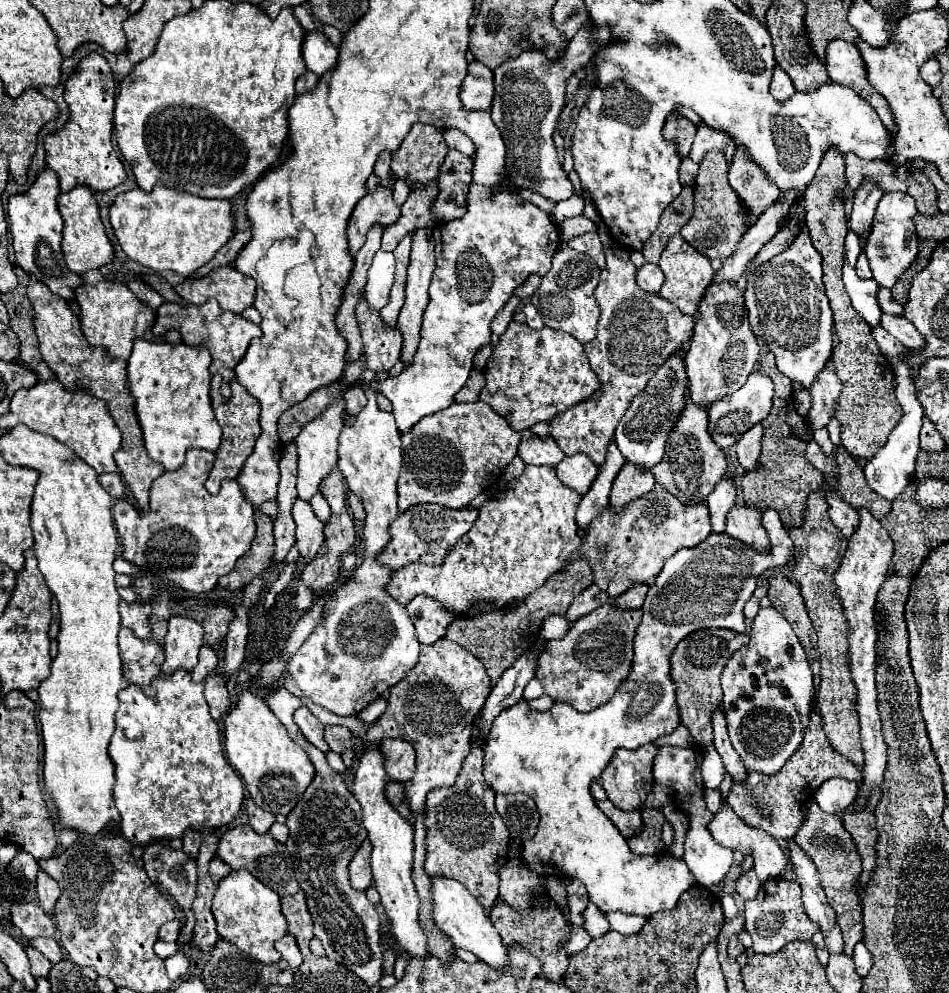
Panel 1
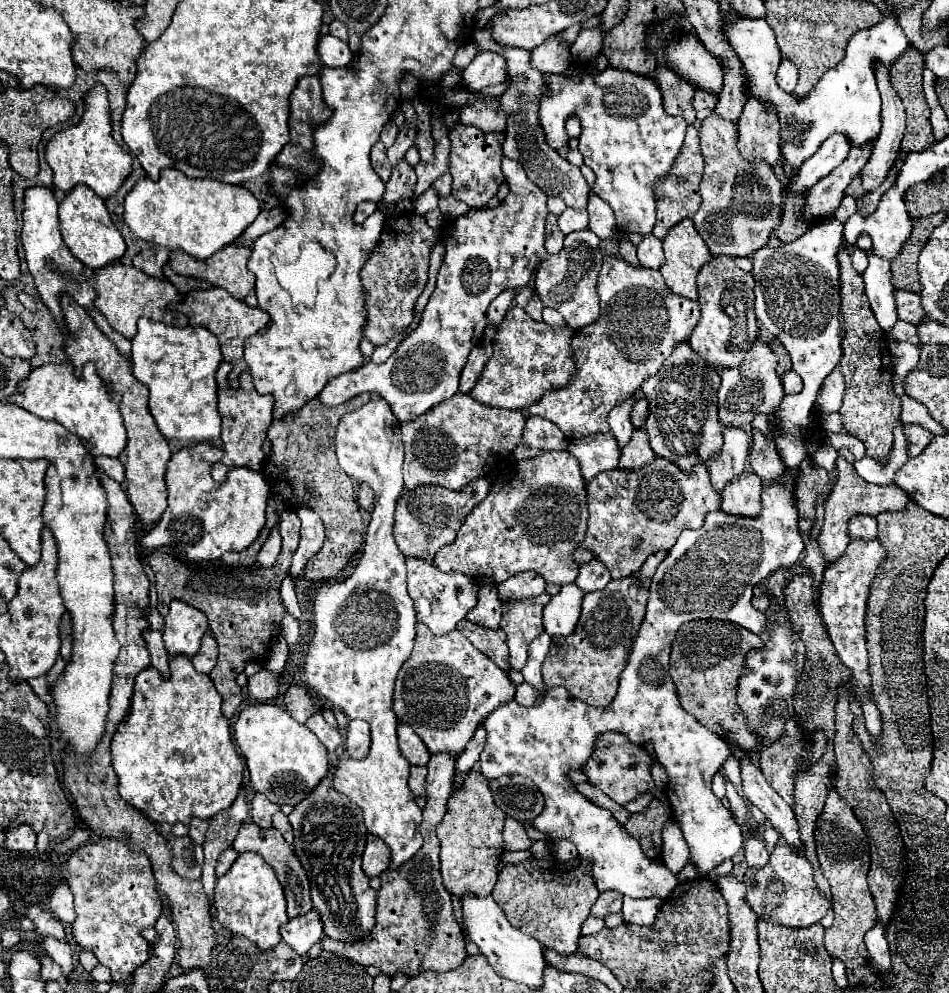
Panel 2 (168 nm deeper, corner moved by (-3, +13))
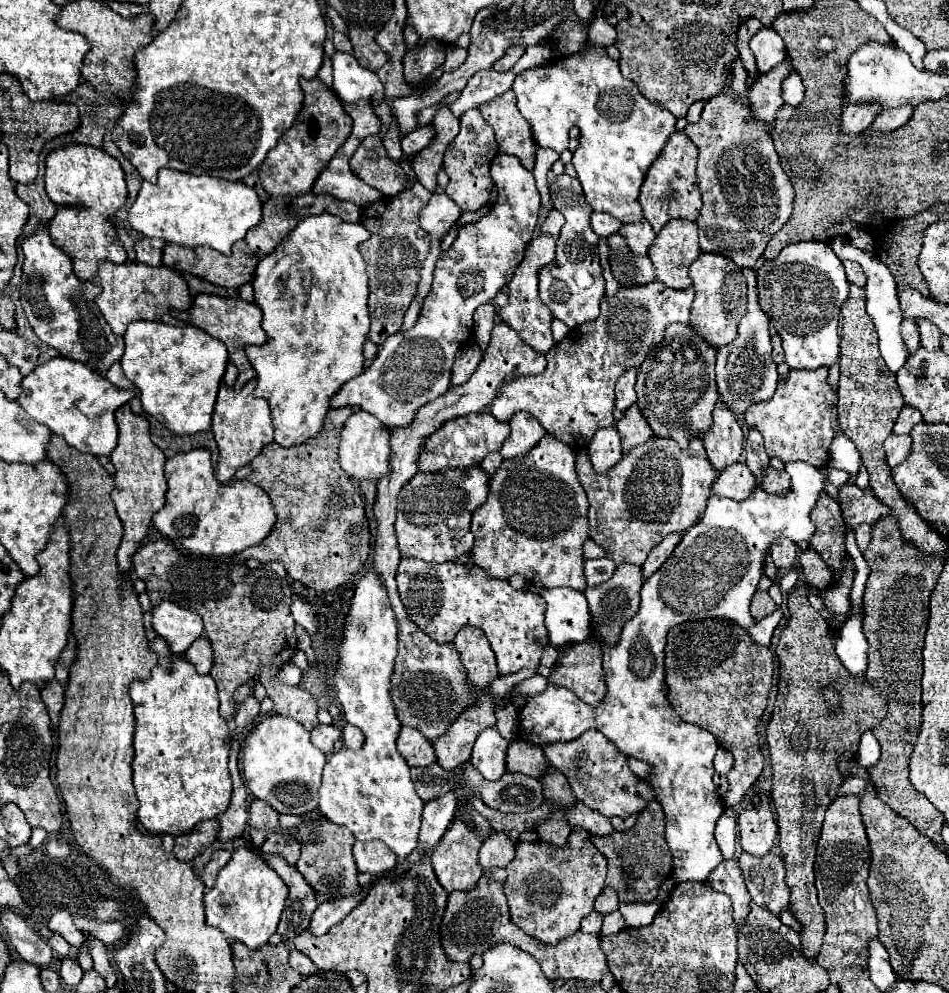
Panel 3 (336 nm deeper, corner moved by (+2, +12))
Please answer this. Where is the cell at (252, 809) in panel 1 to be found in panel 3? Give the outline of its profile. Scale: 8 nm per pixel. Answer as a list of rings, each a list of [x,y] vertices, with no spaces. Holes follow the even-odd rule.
[[[253,799],[251,807],[249,807],[249,837],[255,845],[263,845],[267,833],[277,831],[279,823],[277,823],[277,811],[261,801],[261,799]]]

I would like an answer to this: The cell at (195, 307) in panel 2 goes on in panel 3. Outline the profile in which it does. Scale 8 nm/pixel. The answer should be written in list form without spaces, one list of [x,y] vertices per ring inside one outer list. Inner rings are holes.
[[[195,295],[191,309],[185,311],[187,323],[193,327],[199,327],[207,331],[211,337],[225,343],[229,351],[229,363],[233,363],[239,369],[239,377],[235,381],[235,390],[240,390],[251,377],[255,377],[255,369],[247,361],[245,347],[247,345],[261,345],[265,343],[265,331],[261,327],[261,309],[255,303],[247,303],[239,297],[219,297],[219,295]]]

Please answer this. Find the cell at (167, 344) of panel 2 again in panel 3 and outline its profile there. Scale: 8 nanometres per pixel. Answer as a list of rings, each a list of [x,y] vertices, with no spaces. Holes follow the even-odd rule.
[[[133,321],[125,337],[121,367],[141,395],[143,411],[177,435],[193,435],[211,429],[211,413],[219,381],[227,367],[227,349],[219,339],[197,327],[173,327],[167,323]]]

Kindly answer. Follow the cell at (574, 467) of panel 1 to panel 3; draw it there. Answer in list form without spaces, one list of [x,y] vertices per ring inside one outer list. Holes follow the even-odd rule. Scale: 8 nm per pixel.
[[[615,427],[599,429],[593,435],[591,443],[587,445],[587,455],[597,473],[605,473],[607,469],[611,469],[623,457],[617,429]]]

